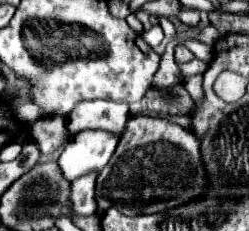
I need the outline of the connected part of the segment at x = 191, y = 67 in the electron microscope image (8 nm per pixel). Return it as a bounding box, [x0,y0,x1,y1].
[178,59,206,77]

